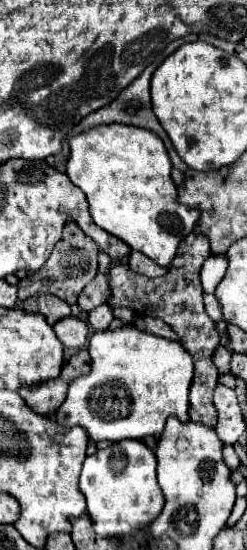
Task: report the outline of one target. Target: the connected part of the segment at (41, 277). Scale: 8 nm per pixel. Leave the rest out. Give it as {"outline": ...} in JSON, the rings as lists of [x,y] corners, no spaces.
{"outline":[[[67,221],[63,229],[63,237],[55,243],[53,253],[45,261],[45,265],[35,273],[27,273],[27,277],[19,283],[21,301],[37,293],[49,293],[49,295],[57,295],[69,305],[77,303],[77,297],[83,291],[83,287],[97,275],[97,251],[99,251],[97,243],[89,239],[75,221]]]}

